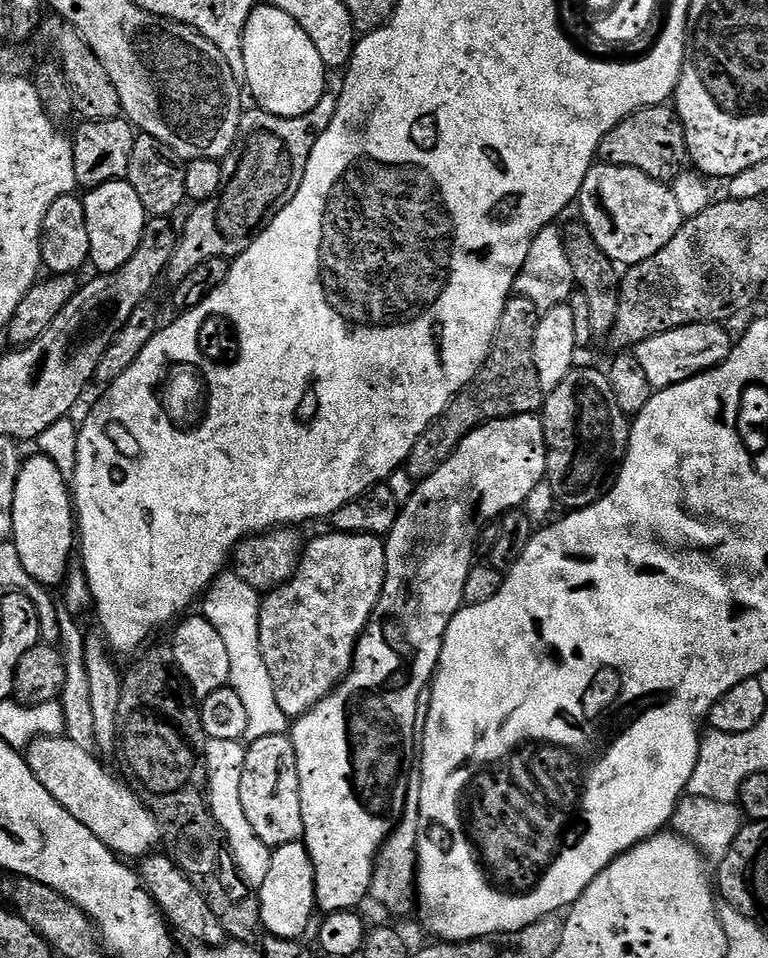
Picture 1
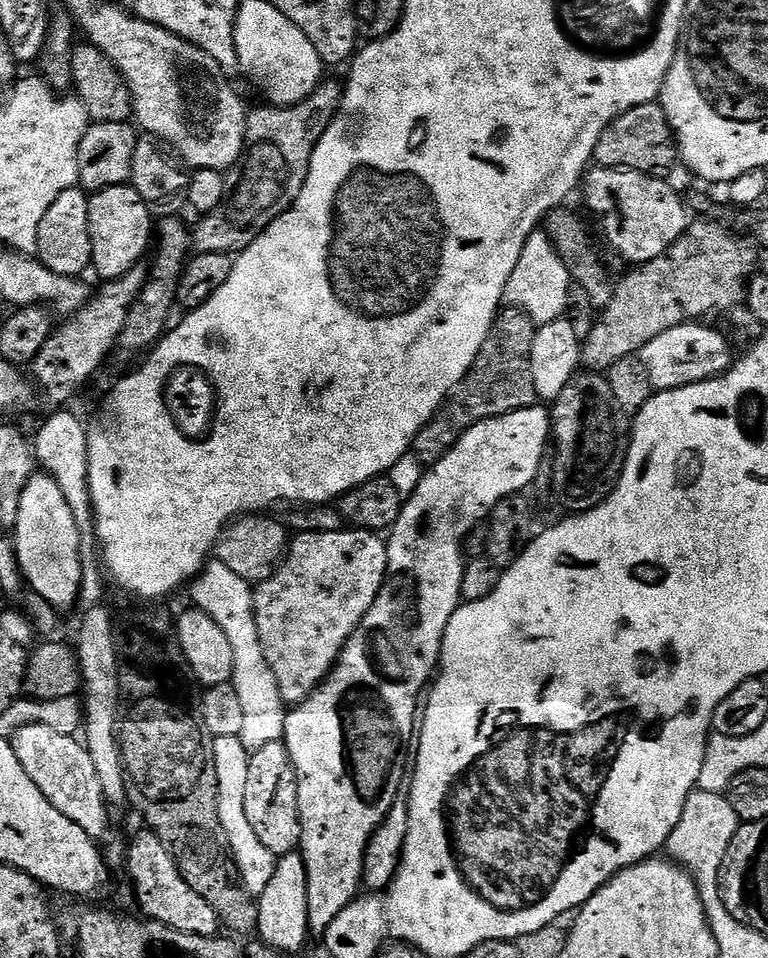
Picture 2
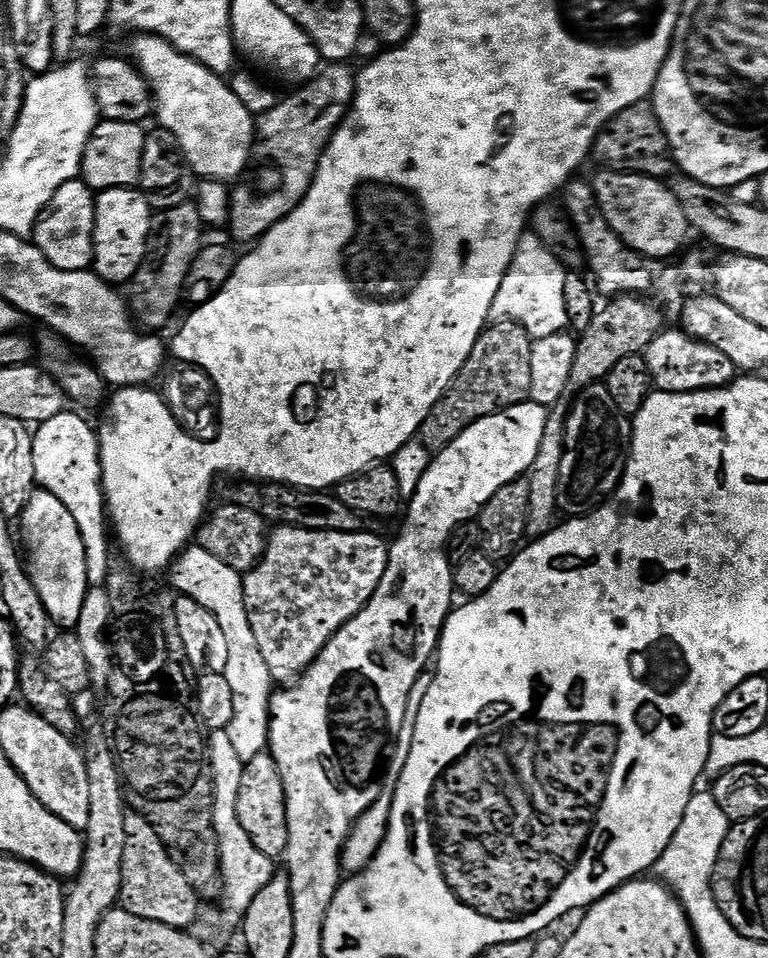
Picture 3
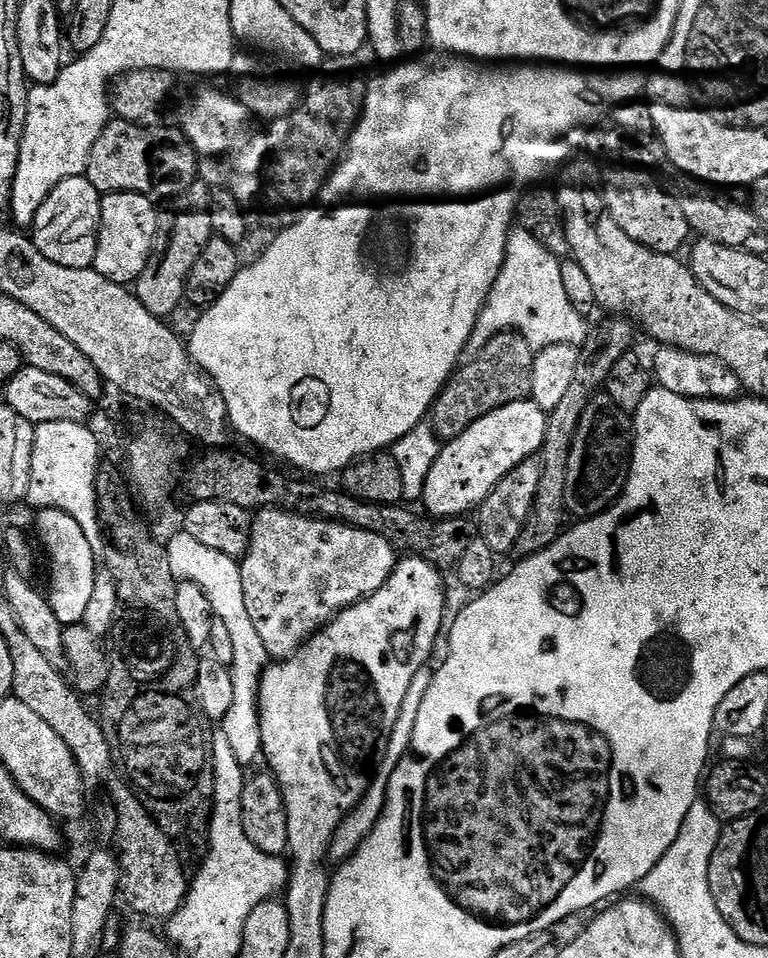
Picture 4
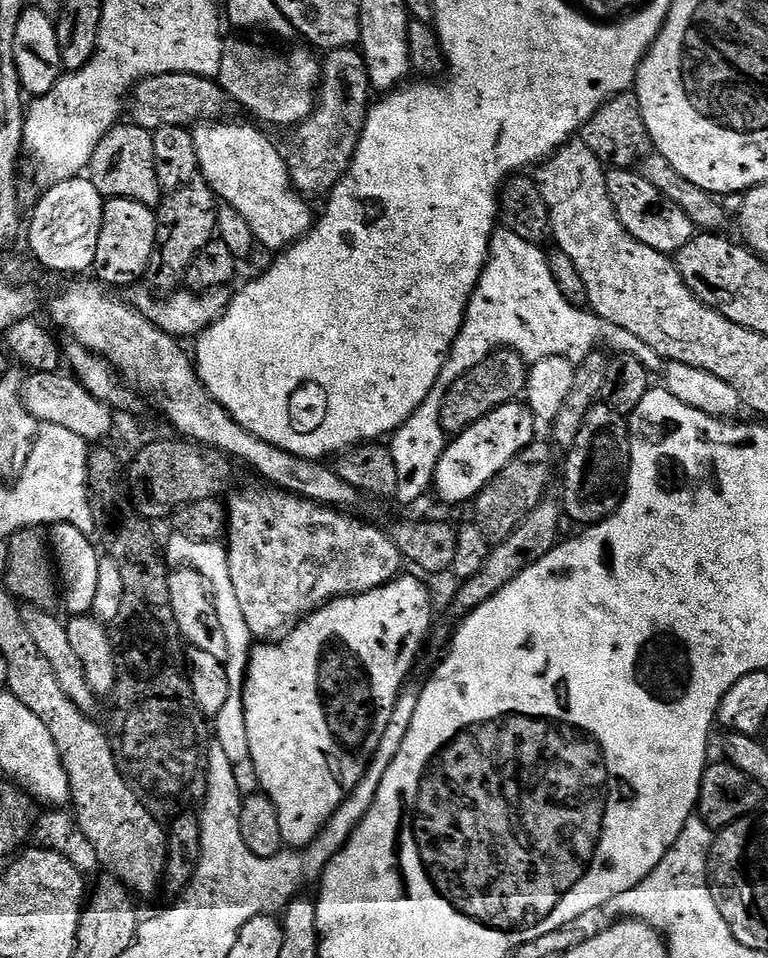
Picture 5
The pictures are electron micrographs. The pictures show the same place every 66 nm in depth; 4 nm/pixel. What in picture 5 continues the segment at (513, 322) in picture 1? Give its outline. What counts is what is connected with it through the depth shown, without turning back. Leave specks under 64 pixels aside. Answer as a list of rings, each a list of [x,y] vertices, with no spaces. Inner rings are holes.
[[[497,348],[491,352],[481,364],[474,366],[474,370],[470,370],[448,387],[440,411],[444,433],[455,438],[496,408],[519,401],[528,387],[529,367],[529,361],[523,360],[512,348]]]

